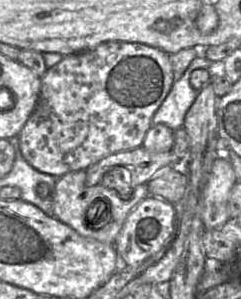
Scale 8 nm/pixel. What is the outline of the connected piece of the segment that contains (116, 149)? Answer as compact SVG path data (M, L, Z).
M105 42L92 50L63 56L58 64L46 71L40 78L40 82L41 89L37 106L17 137L19 139L20 152L24 160L33 169L59 178L70 172L86 170L91 165L110 155L141 147L148 130L152 126L152 118L171 91L175 79L170 55L165 51L139 43Z

